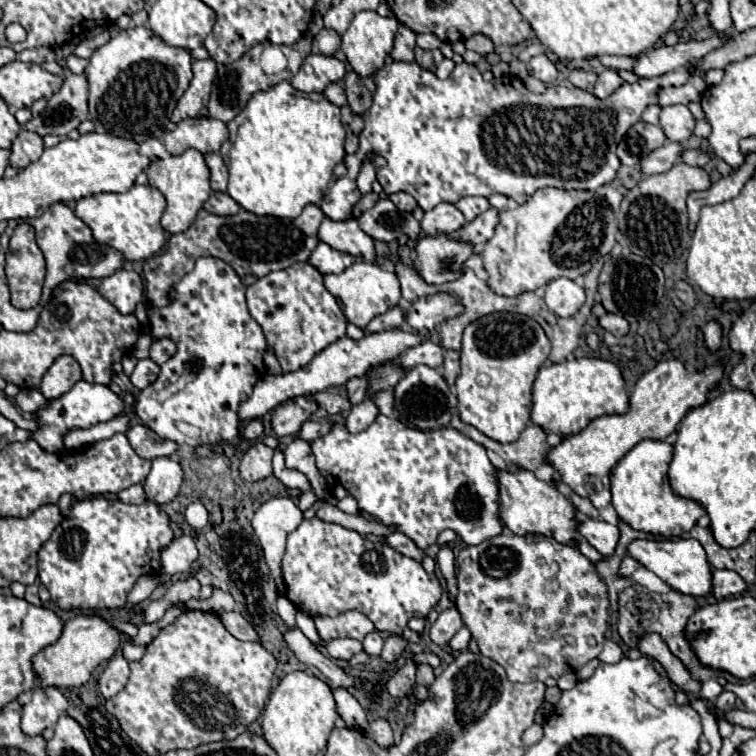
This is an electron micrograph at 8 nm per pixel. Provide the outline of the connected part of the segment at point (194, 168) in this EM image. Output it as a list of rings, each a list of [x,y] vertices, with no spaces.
[[[189,148],[187,152],[183,152],[179,156],[155,158],[155,160],[151,160],[151,164],[149,164],[149,168],[145,172],[147,172],[149,184],[155,186],[165,196],[165,202],[167,202],[163,218],[161,218],[161,226],[171,234],[185,232],[191,226],[191,222],[195,220],[197,212],[203,208],[209,194],[211,194],[209,168],[207,168],[205,160],[203,160],[203,154]]]

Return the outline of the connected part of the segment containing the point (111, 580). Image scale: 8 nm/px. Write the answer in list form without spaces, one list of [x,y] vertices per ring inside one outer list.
[[[89,498],[75,500],[67,518],[55,528],[51,538],[39,550],[39,578],[47,586],[51,600],[65,608],[123,608],[127,594],[135,580],[143,574],[157,576],[161,570],[159,550],[173,540],[173,530],[169,528],[169,516],[153,502],[143,504],[123,504],[121,500]]]

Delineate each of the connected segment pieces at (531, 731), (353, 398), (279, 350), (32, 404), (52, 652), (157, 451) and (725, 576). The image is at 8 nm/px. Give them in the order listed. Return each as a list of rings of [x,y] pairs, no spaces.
[[[533,724],[533,726],[527,728],[525,734],[523,734],[523,742],[525,742],[527,748],[533,746],[535,742],[539,742],[541,738],[543,738],[543,728],[541,728],[541,724]]]
[[[351,378],[351,380],[345,384],[345,388],[347,388],[347,398],[349,398],[349,402],[351,402],[353,406],[365,400],[365,394],[367,394],[365,380],[361,380],[361,378]]]
[[[309,262],[271,272],[247,288],[247,306],[263,328],[267,346],[273,348],[283,372],[299,370],[315,354],[346,335],[347,320],[337,300],[323,286],[323,274]]]
[[[21,390],[15,396],[15,404],[23,410],[23,412],[35,412],[39,406],[45,406],[45,398],[39,390]]]
[[[75,616],[71,618],[65,628],[61,638],[41,650],[33,658],[35,672],[39,674],[43,686],[57,686],[57,688],[75,688],[85,684],[91,678],[91,672],[105,660],[109,660],[115,650],[121,644],[121,632],[113,628],[105,618],[101,616]]]
[[[135,424],[125,432],[131,448],[147,460],[159,458],[159,456],[173,456],[177,450],[177,444],[171,440],[163,440],[159,438],[151,428],[143,426],[143,424]]]
[[[713,570],[711,578],[711,594],[717,600],[729,598],[729,596],[739,596],[745,592],[745,582],[737,572],[731,570]]]

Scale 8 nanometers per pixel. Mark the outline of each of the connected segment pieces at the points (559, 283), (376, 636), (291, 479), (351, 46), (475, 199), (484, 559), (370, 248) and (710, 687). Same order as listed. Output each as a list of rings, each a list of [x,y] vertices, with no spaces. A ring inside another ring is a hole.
[[[555,278],[545,286],[543,300],[553,314],[569,318],[583,306],[585,290],[569,278]]]
[[[377,630],[371,632],[371,634],[367,634],[365,640],[363,640],[363,646],[365,646],[365,652],[367,652],[367,654],[379,656],[381,650],[383,650],[383,638],[381,638],[381,634],[379,634]]]
[[[275,450],[275,456],[273,456],[273,474],[289,488],[301,488],[301,490],[309,490],[309,480],[307,476],[303,476],[301,472],[295,472],[295,470],[289,470],[285,466],[285,460],[283,460],[283,452],[281,450]]]
[[[373,10],[359,12],[359,14],[353,18],[351,26],[349,26],[347,32],[343,34],[341,50],[345,52],[347,62],[351,64],[351,68],[353,68],[359,76],[373,76],[373,74],[385,64],[385,58],[389,56],[389,52],[391,52],[391,48],[393,48],[393,38],[395,38],[397,26],[399,26],[399,22],[397,22],[395,18],[383,18],[383,16],[379,16],[377,12],[373,12]]]
[[[469,196],[469,198],[461,198],[455,206],[463,212],[463,216],[467,218],[467,222],[471,222],[473,218],[477,218],[479,214],[483,214],[485,210],[489,210],[489,208],[491,208],[489,200],[487,200],[487,198],[483,198],[483,196]]]
[[[505,528],[499,536],[495,536],[491,540],[485,540],[485,542],[481,542],[477,546],[467,546],[467,548],[463,548],[459,552],[459,556],[457,556],[457,588],[459,588],[459,594],[455,598],[455,606],[459,608],[465,626],[471,630],[473,638],[479,642],[481,654],[489,656],[495,662],[499,662],[505,668],[505,672],[507,672],[511,682],[533,682],[533,680],[541,680],[543,682],[545,678],[559,678],[559,676],[563,676],[567,672],[577,672],[589,660],[597,658],[601,648],[603,648],[605,630],[607,630],[607,622],[609,622],[609,614],[607,614],[607,608],[609,608],[607,586],[603,584],[603,580],[595,572],[595,564],[589,558],[585,558],[573,546],[559,544],[553,538],[547,538],[547,536],[535,536],[535,534],[517,536],[517,534],[513,534],[513,532],[509,532]]]
[[[325,218],[319,228],[319,240],[327,242],[331,248],[335,248],[339,252],[347,252],[359,260],[365,260],[365,262],[377,260],[373,238],[367,236],[359,228],[355,218],[343,220],[343,222],[335,222],[331,218]]]
[[[707,680],[707,682],[703,684],[703,688],[701,688],[701,694],[690,695],[690,703],[693,702],[693,700],[696,700],[696,698],[709,698],[709,700],[713,700],[713,698],[717,698],[721,692],[723,692],[723,686],[721,686],[719,682],[715,682],[715,680]]]

